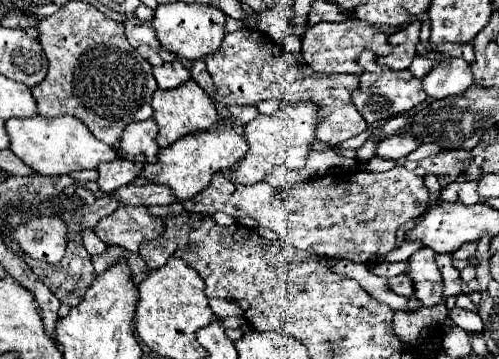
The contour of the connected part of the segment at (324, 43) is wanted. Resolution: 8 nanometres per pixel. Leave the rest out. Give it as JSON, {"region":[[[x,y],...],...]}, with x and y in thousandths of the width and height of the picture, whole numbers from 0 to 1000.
{"region":[[[695,50],[691,61],[639,61],[635,72],[623,72],[611,100],[603,106],[607,117],[607,167],[639,206],[671,206],[671,201],[691,201],[691,206],[723,206],[723,184],[715,173],[715,156],[727,139],[747,139],[756,156],[776,156],[788,139],[788,123],[780,117],[780,100],[752,72],[723,61],[715,50]]]}

